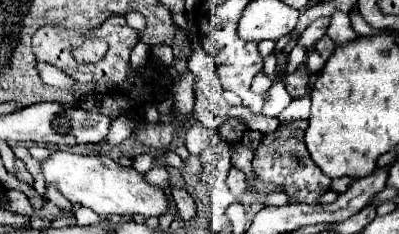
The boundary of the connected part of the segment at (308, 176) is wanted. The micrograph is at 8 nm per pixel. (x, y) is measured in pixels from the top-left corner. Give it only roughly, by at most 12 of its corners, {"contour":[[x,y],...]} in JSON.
{"contour":[[306,120],[262,138],[252,168],[294,202],[330,188],[302,142]]}

